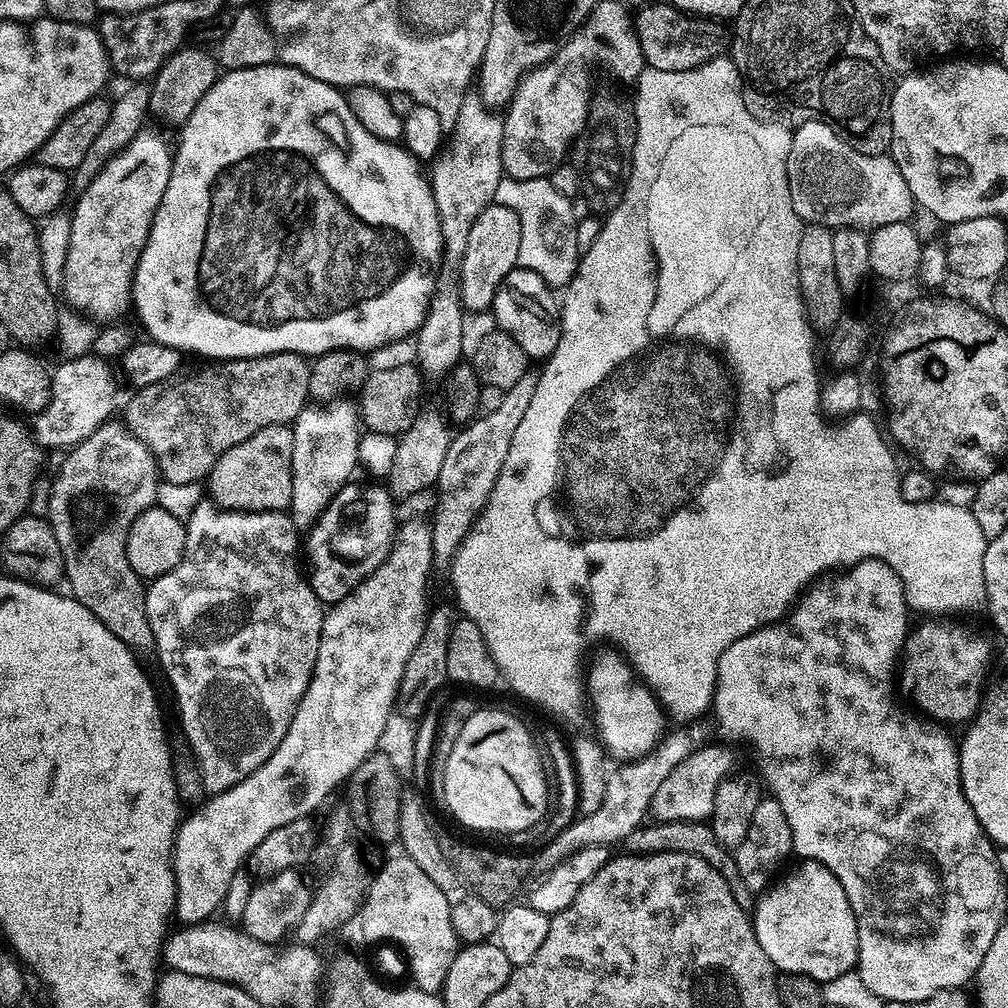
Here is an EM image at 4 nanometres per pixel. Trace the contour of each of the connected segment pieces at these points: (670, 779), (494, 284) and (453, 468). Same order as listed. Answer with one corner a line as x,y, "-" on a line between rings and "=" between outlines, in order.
715,742
701,746
691,752
658,786
658,794
654,794
651,811
657,812
660,818
679,818
681,820
703,820
711,817
716,805
716,791
720,783
729,775
732,768
732,752
728,748
719,748
=
493,202
479,214
463,243
460,288
465,311
489,311
495,305
496,296
507,281
506,276
519,265
520,246
521,223
514,210
=
530,370
520,377
514,386
505,389
496,408
484,416
482,414
475,417
460,430
458,436
456,434
451,439
436,483
436,488
442,496
436,500
434,520
430,522
432,558
437,569
447,569
451,565
465,537
475,527
476,519
489,500
494,482
497,481
502,464
506,460
514,432
518,430
518,425
534,398
539,381
539,373

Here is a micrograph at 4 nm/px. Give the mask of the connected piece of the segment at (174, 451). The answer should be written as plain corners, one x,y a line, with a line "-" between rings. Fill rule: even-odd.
275,352
269,356
251,356
245,360
218,360
208,362
205,368
189,376
177,374
170,380
146,387
124,408
123,423
152,451
167,483
207,481
212,468
238,442
246,442
258,430
275,424
291,425
309,403
311,367
299,352

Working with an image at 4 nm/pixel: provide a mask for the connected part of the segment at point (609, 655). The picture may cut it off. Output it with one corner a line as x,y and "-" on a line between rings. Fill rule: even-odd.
619,651
600,652
586,668
586,696
592,699
592,712
596,715
598,739
605,749
616,759
616,762
635,762
649,755
666,735
664,728
665,709
656,698
655,692
648,684
641,682
634,675
632,664

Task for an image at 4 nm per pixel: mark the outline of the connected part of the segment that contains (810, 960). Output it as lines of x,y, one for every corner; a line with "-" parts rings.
804,860
789,876
783,876
757,899
761,900
754,911
756,937
770,962
781,973
808,975
819,982
853,971
857,967
858,926
842,882
816,860

